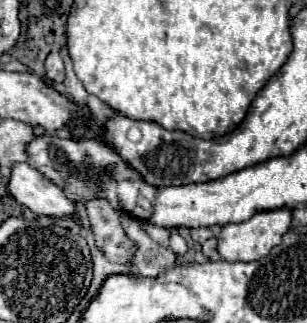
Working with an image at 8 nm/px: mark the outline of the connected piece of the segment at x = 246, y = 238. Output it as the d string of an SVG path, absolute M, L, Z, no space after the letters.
M279 208L279 210L267 210L267 212L257 212L253 214L247 222L239 224L225 224L219 232L219 244L217 250L221 258L227 262L253 262L261 260L271 252L273 246L281 242L281 236L291 230L291 210L289 208Z

